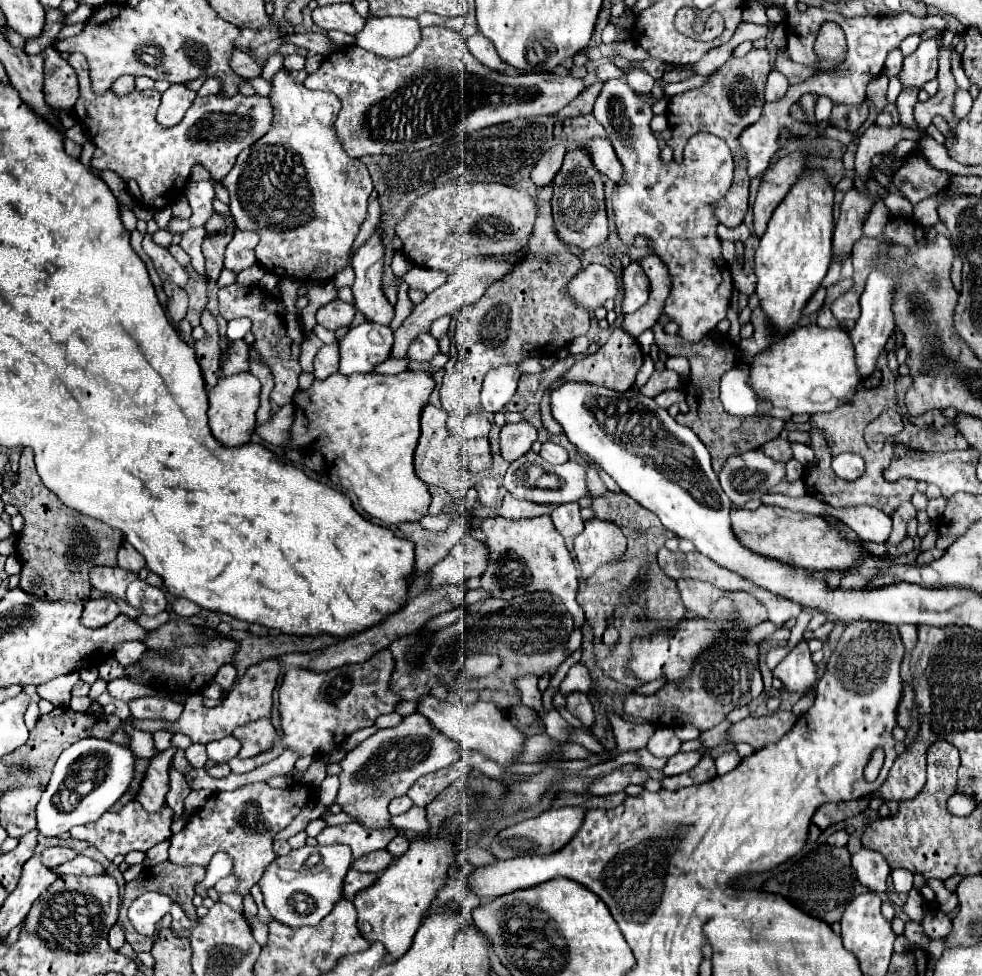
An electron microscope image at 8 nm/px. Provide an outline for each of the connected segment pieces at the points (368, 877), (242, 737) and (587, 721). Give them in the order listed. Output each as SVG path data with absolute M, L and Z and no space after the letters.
M349 870L347 876L345 876L345 886L343 886L343 894L353 900L353 896L369 886L373 886L377 880L377 874L363 874L363 872L355 872L355 870Z
M261 718L257 722L247 722L235 728L231 736L235 736L241 742L239 756L251 758L251 756L257 756L261 750L267 750L273 744L277 734L275 734L275 728L271 726L271 720Z
M581 692L567 694L567 710L573 716L577 716L585 728L595 726L595 710L593 710L593 704L589 702L587 694L581 694Z

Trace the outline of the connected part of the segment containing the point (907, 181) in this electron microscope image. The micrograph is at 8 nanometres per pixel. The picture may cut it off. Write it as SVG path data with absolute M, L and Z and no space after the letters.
M921 150L911 152L903 162L905 164L895 172L895 186L913 206L923 198L943 196L943 192L949 188L953 174L933 168Z

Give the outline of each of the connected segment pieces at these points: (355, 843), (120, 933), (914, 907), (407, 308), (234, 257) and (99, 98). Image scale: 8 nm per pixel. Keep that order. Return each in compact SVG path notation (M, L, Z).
M355 822L341 826L327 826L319 836L319 844L347 844L353 852L353 858L361 858L369 852L383 850L395 838L395 830L365 830Z
M115 924L111 930L109 930L109 944L113 950L119 950L123 944L125 944L125 930L121 924Z
M913 888L908 895L908 899L903 906L904 912L909 916L910 920L921 923L927 910L921 893Z
M397 278L397 282L399 282L399 298L397 298L397 304L395 304L395 318L393 318L393 322L391 322L391 330L397 330L401 324L403 324L403 320L411 314L411 310L413 310L413 304L411 304L411 300L407 298L407 282L403 282L401 278Z
M235 230L233 240L229 242L225 250L225 268L233 272L241 272L257 262L255 258L255 246L259 242L259 234L255 232L241 232Z
M75 52L67 62L79 78L81 94L73 108L77 120L87 128L85 132L91 136L91 142L103 150L103 156L93 158L91 166L119 174L127 182L135 200L143 206L163 208L183 196L193 164L203 164L211 172L213 180L225 178L235 166L239 152L257 142L257 138L261 138L271 126L273 108L269 98L237 94L237 98L197 96L177 126L163 128L155 122L155 112L161 100L161 94L155 88L141 92L133 90L125 96L117 96L113 90L95 94L91 90L89 64L85 56Z

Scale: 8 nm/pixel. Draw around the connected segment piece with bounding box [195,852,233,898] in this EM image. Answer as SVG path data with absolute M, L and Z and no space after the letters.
M217 852L213 858L211 858L211 864L207 868L207 876L199 882L199 886L195 886L195 892L201 896L201 898L207 898L207 890L211 886L215 886L215 882L219 878L225 878L227 874L231 874L231 868L233 868L233 860L231 856L223 854L223 852Z

